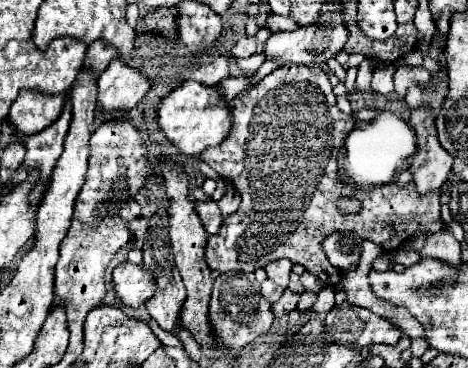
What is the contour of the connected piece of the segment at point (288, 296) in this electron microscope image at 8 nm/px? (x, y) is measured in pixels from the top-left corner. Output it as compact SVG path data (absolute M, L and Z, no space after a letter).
M284 290L282 298L280 298L278 302L274 302L274 304L272 304L274 316L276 316L276 318L280 318L280 316L286 316L288 312L292 312L292 310L296 308L298 300L300 300L300 294L294 294L292 290Z

